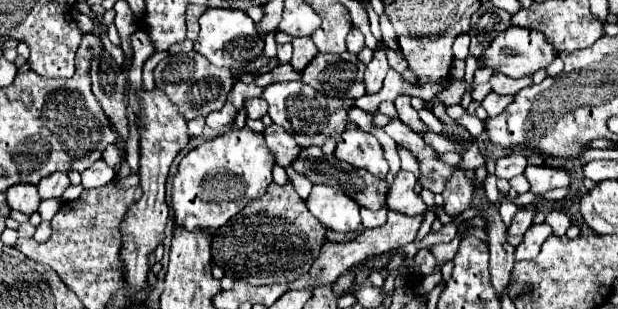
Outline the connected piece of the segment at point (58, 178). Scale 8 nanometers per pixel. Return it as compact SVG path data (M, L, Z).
M51 173L51 177L43 177L43 181L39 181L37 185L41 199L61 197L67 187L69 187L69 177L65 173Z

